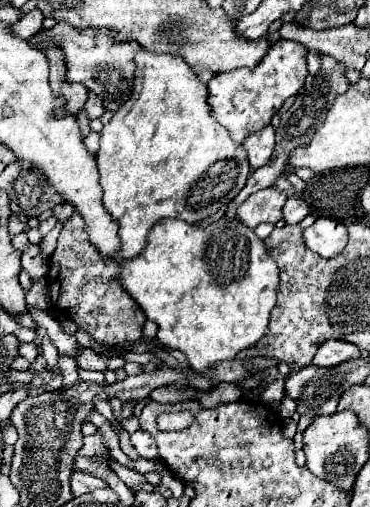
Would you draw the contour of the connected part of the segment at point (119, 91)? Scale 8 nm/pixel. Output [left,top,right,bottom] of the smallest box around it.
[40,21,138,111]

